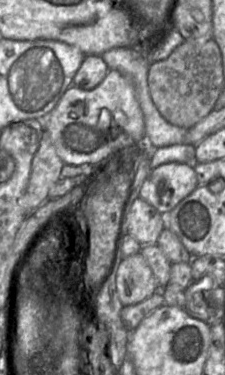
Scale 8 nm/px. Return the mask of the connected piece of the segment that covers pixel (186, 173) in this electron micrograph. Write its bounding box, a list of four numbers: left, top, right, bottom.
[140,162,198,214]

